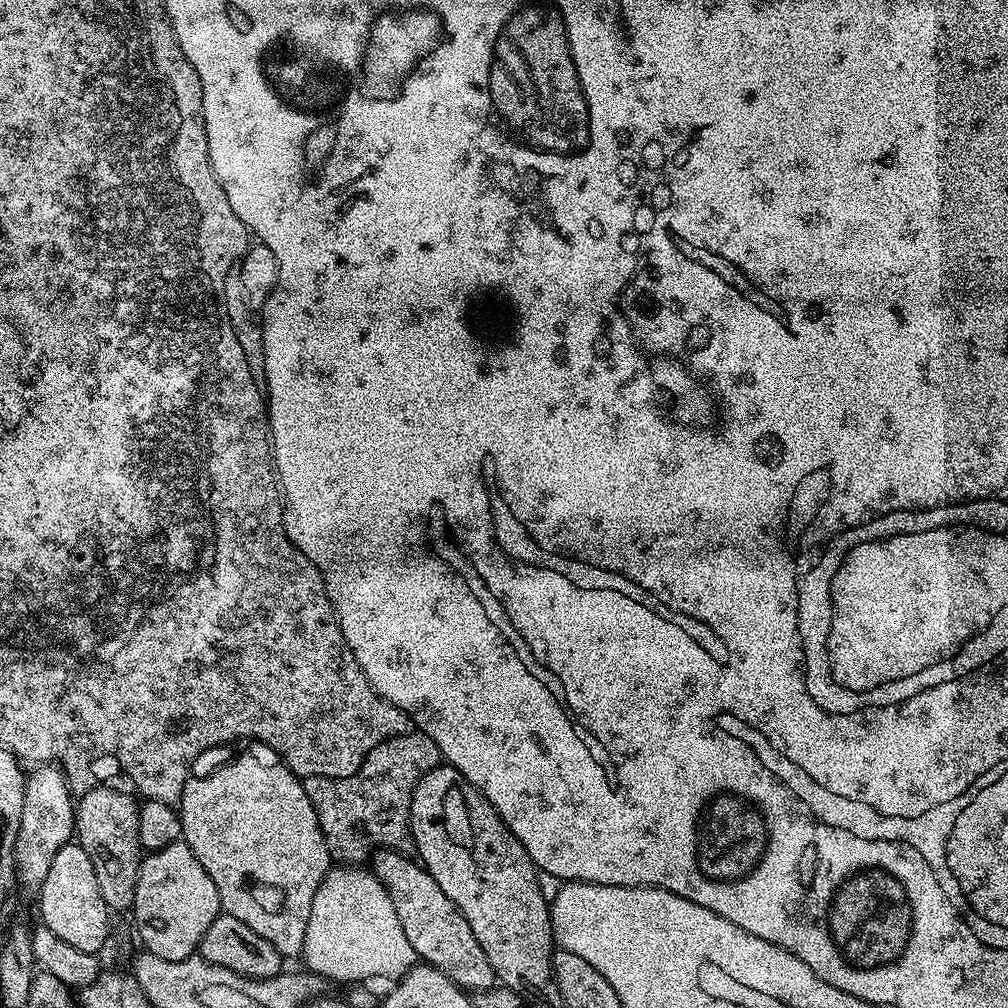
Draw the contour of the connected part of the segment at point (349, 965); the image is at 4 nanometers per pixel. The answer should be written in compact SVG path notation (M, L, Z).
M360 866L336 867L329 867L316 891L316 901L306 926L303 967L329 981L392 982L406 975L416 967L418 957L402 931L394 902L390 902L386 890L374 879L371 871L364 869L363 872Z

